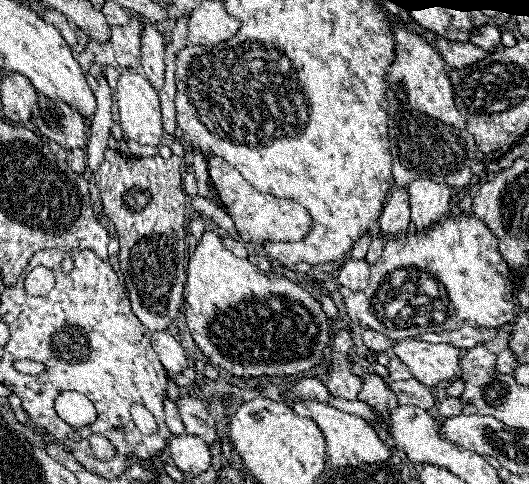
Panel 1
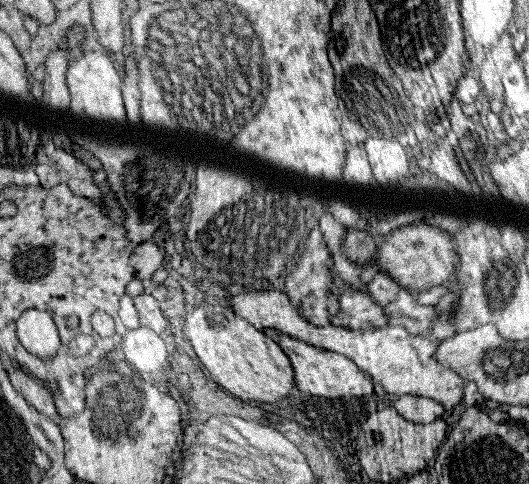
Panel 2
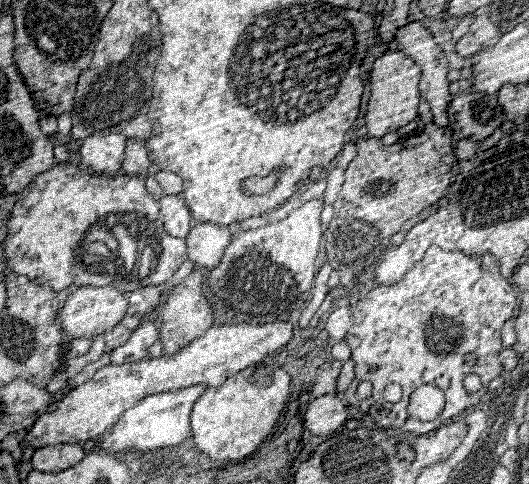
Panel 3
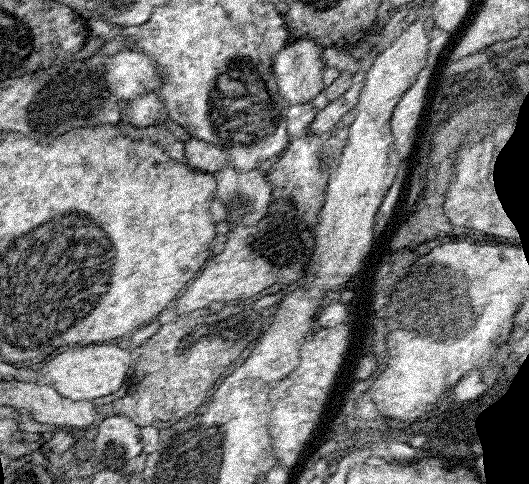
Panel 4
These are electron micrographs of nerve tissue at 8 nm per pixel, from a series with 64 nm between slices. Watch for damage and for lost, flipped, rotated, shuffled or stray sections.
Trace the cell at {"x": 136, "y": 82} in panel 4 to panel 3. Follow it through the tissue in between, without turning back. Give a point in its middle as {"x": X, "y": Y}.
{"x": 103, "y": 154}

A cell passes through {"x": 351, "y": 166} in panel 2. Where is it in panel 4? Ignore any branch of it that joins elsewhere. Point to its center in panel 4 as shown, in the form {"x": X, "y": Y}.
{"x": 144, "y": 110}

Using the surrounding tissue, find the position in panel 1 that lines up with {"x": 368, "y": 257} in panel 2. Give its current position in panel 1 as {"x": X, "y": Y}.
{"x": 384, "y": 350}

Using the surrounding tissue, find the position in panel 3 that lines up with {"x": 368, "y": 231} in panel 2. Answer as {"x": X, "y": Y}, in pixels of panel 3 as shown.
{"x": 137, "y": 287}

